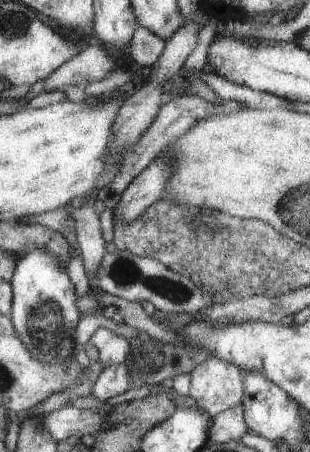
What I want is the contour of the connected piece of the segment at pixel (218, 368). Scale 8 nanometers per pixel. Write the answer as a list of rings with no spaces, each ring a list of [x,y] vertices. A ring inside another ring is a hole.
[[[211,356],[192,369],[189,396],[212,416],[237,405],[243,400],[241,370]]]

